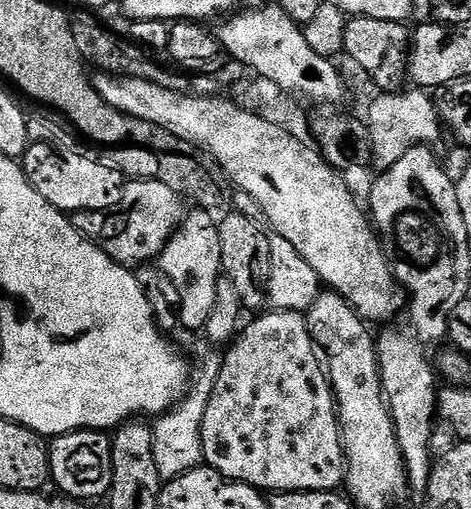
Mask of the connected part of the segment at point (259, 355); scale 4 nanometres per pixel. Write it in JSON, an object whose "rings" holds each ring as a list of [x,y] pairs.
{"rings":[[[294,310],[264,311],[248,326],[239,330],[238,336],[227,346],[223,354],[220,371],[216,375],[216,384],[208,398],[206,415],[202,419],[202,447],[207,468],[216,469],[222,477],[230,481],[241,481],[261,491],[272,493],[293,493],[294,491],[336,491],[345,484],[348,472],[348,458],[344,455],[344,434],[340,424],[340,415],[336,407],[336,392],[332,389],[325,358],[308,329],[308,319],[303,312]]]}

